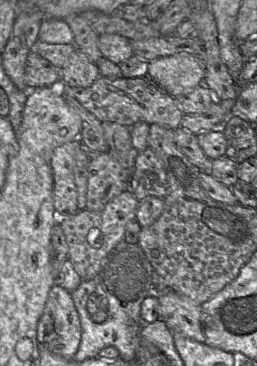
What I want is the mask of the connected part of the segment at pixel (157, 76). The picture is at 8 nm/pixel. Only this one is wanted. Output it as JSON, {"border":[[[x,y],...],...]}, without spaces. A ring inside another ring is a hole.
{"border":[[[178,53],[149,62],[147,76],[174,98],[203,84],[205,62],[189,53]]]}

